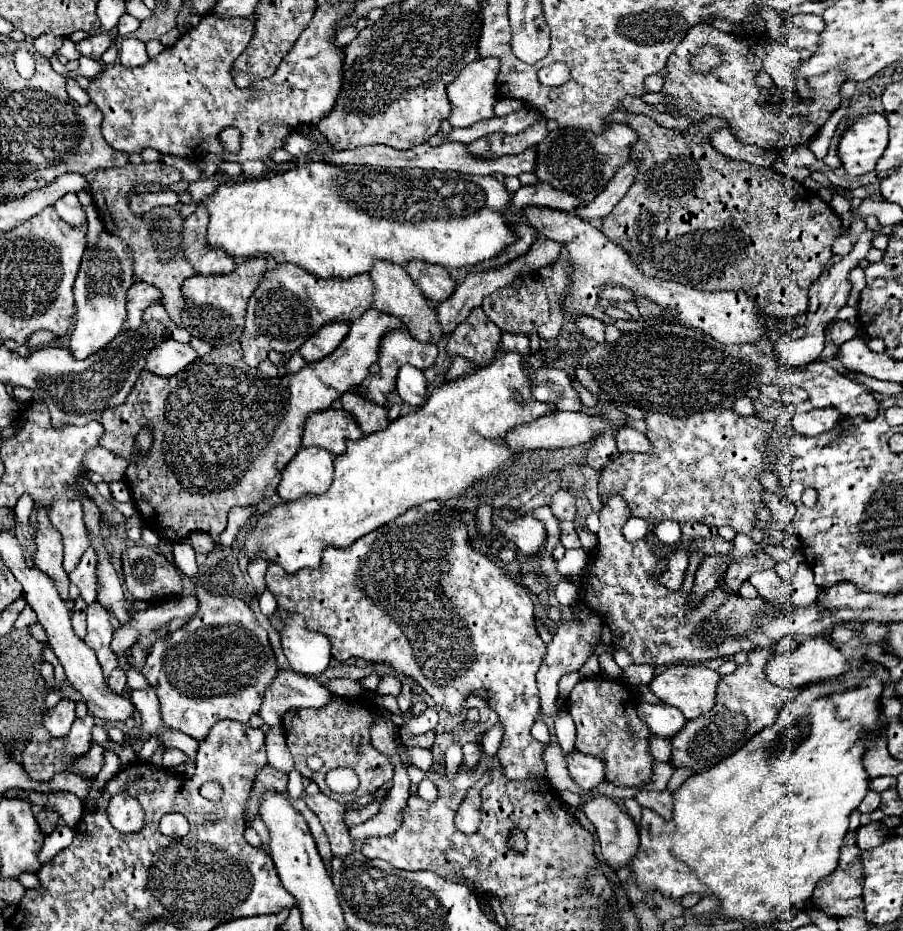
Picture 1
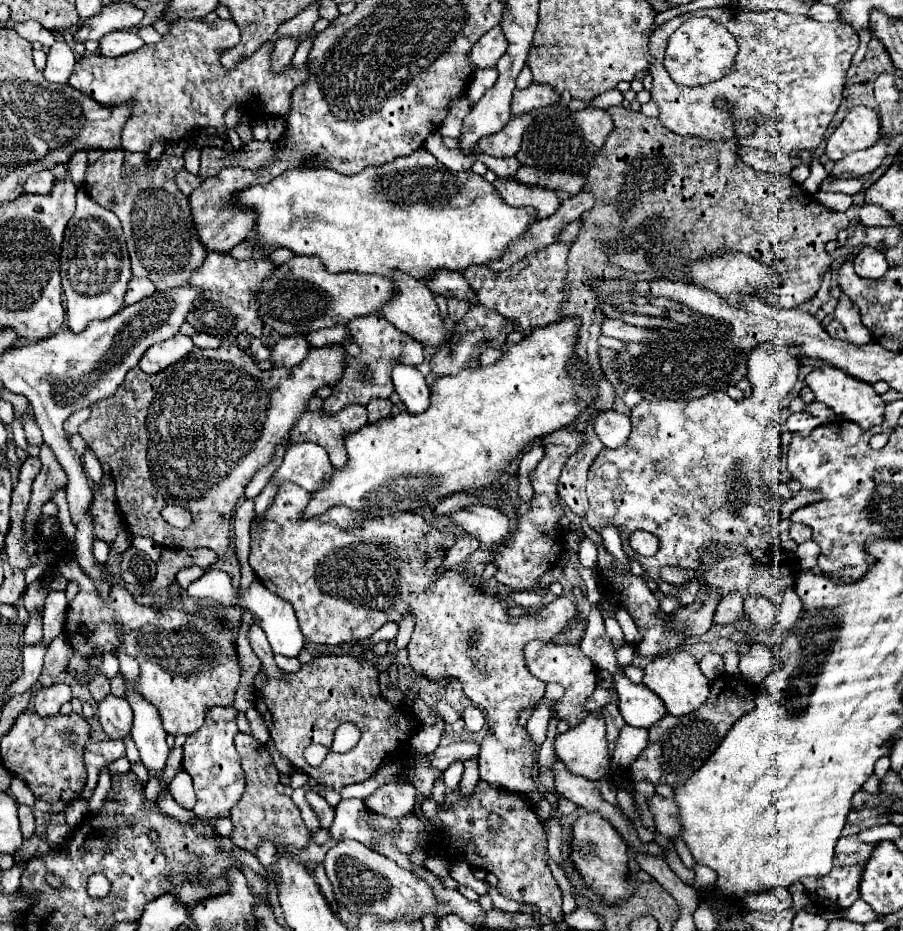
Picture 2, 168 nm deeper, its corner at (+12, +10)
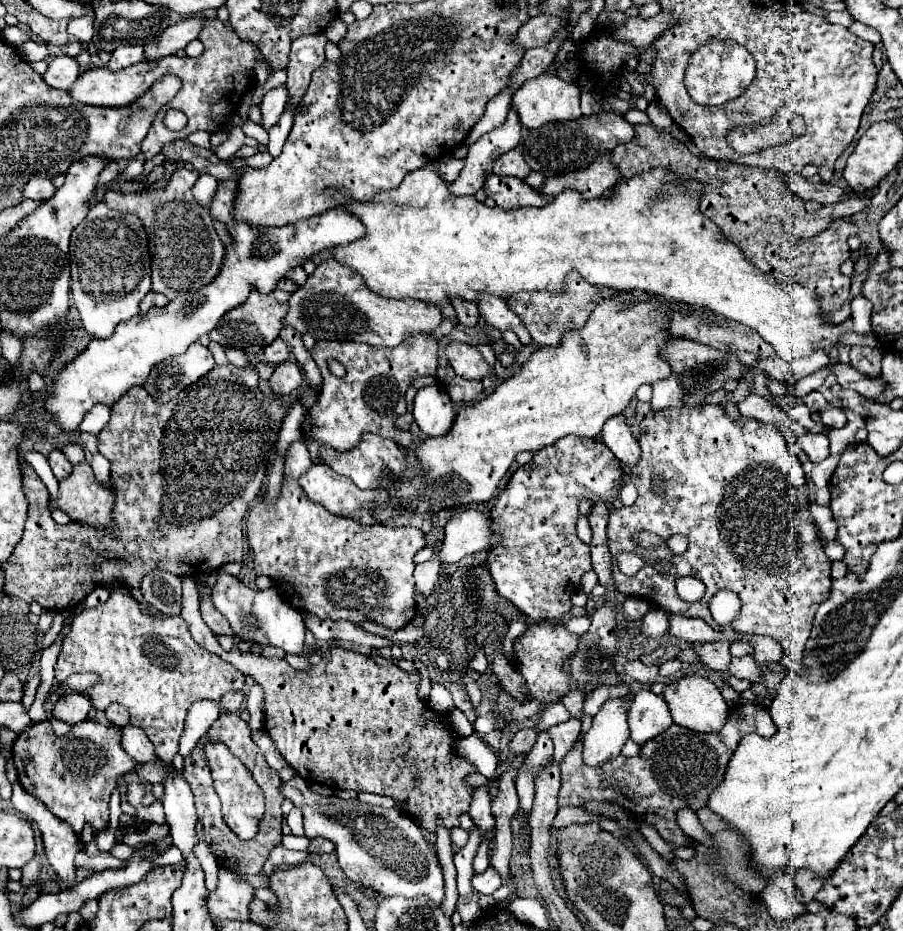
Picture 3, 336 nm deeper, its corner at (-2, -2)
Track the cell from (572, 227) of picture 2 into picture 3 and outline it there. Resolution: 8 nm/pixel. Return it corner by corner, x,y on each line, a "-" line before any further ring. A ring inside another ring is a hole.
430,162
426,168
408,172
396,190
378,192
374,200
346,200
344,208
362,220
366,234
364,238
332,248
330,252
336,262
358,272
366,286
376,294
386,298
416,298
434,304
442,310
444,317
454,318
457,326
459,323
450,304
452,296
474,302
478,292
496,296
510,296
520,290
556,292
564,288
566,272
578,270
580,276
594,286
604,284
616,290
644,290
664,296
666,300
714,308
714,312
756,330
784,360
802,358
816,348
826,350
834,344
878,344
874,334
860,336
850,328
840,330
832,326
830,320
822,320
812,290
800,284
782,284
774,280
774,276
758,272
758,268
744,258
742,250
724,240
718,226
700,214
700,190
702,186
696,182
676,186
670,172
654,168
642,176
620,182
612,200
584,200
576,190
566,190
542,208
520,208
520,214
508,214
498,206
488,208
484,202
478,202
476,196
454,196
450,184
438,172
438,162
-
656,194
664,194
664,200
654,200

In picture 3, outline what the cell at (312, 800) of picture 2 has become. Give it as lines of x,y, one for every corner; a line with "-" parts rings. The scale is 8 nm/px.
312,838
308,852
312,852
312,854
320,854
320,852
334,852
334,842
332,842
332,840
324,840
324,838

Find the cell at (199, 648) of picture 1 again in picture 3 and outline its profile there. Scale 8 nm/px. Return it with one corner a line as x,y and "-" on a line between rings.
112,592
110,598
98,606
76,614
68,636
64,638
62,652
54,666
56,680
64,682
74,672
96,672
100,682
88,690
94,708
104,710
112,702
122,704
130,712
130,724
142,726
150,742
156,746
156,754
162,762
172,762
178,752
178,742
184,732
184,722
188,708
198,700
220,700
228,690
242,690
246,676
238,672
232,664
226,664
220,656
206,652
190,636
190,630
182,618
160,618
144,616
138,602
126,592

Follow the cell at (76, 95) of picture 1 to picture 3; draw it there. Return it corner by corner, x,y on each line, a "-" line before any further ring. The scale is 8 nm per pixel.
66,54
54,58
48,66
48,72
44,74
46,84
50,84
52,88
58,90
70,90
70,86
74,84
74,80
80,76
80,66
76,62
76,58
70,58

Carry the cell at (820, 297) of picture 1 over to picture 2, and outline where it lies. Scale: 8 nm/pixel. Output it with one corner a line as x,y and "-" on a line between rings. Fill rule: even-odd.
762,344
760,348
754,348
750,352
750,356
747,359
747,377
752,385
752,394
744,400
732,400
726,396
724,390
714,390
702,398
694,398
694,400
670,400
670,398
658,398
658,396
646,396
638,406
632,408
632,414
630,414
630,420
632,420
632,432
626,440
624,446
616,448
616,450
610,450
610,448
604,448
600,452
600,456
594,460
594,464
590,466
590,472
588,472
588,500
590,500
590,508
588,508
588,514
586,514
586,522
592,526
592,530
600,532
604,526
612,524
620,530
620,538
622,538
622,548
626,552
628,558
634,558
642,564
642,568
646,570
646,574
658,584
658,588
664,592
664,594
670,594
670,596
676,596
676,600
682,604
682,606
690,606
698,600
698,592
702,592
704,584
706,586
712,586
716,590
720,590
720,596
726,596
730,592
738,592
742,598
748,598
748,596
766,596
774,606
780,606
782,600
784,600
784,592
788,586
794,586
796,584
796,556
786,552
782,548
782,544
772,544
768,542
766,534
776,534
776,526
780,522
780,512
782,512
782,504
784,500
772,490
772,486
776,482
780,482
780,454
782,454
782,442
780,442
780,406
784,404
784,398
788,396
788,392
794,388
796,384
796,378
798,378
798,356
792,356
792,348
774,348
774,344
-
634,530
650,530
658,540
660,540
660,550
658,554
646,558
646,556
638,556
630,544
628,544
628,536
634,532
-
712,544
722,544
730,550
730,556
726,558
718,558
714,564
706,566
700,562
700,556
704,554
704,550
708,550
-
662,566
680,566
680,568
692,568
698,576
688,582
686,586
682,588
676,588
676,586
670,586
670,584
664,584
660,580
660,568

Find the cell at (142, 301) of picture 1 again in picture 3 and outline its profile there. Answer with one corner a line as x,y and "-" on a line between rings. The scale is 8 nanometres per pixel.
150,290
150,292
144,296
144,300
140,302
140,312
148,312
152,306
166,306
166,304
168,304
168,298
166,298
166,296

